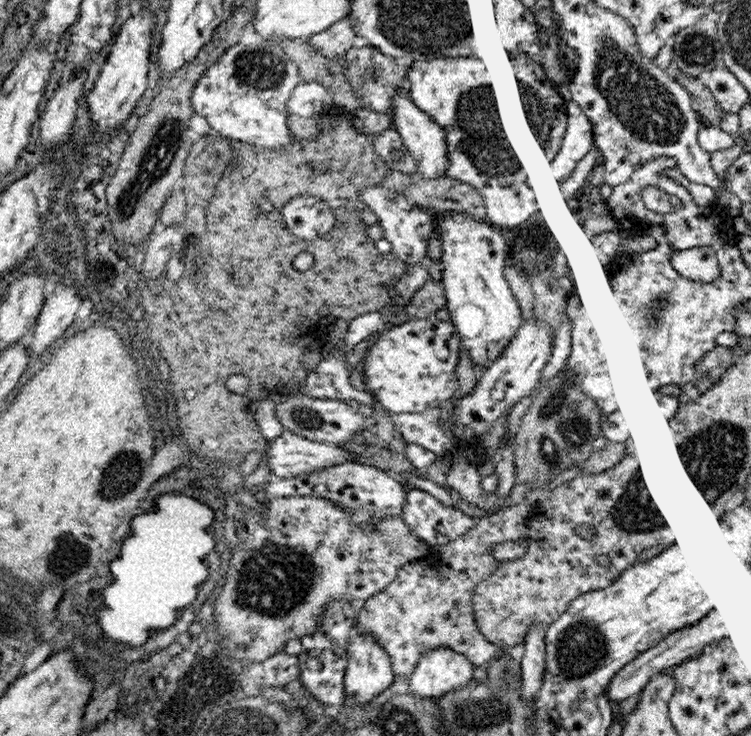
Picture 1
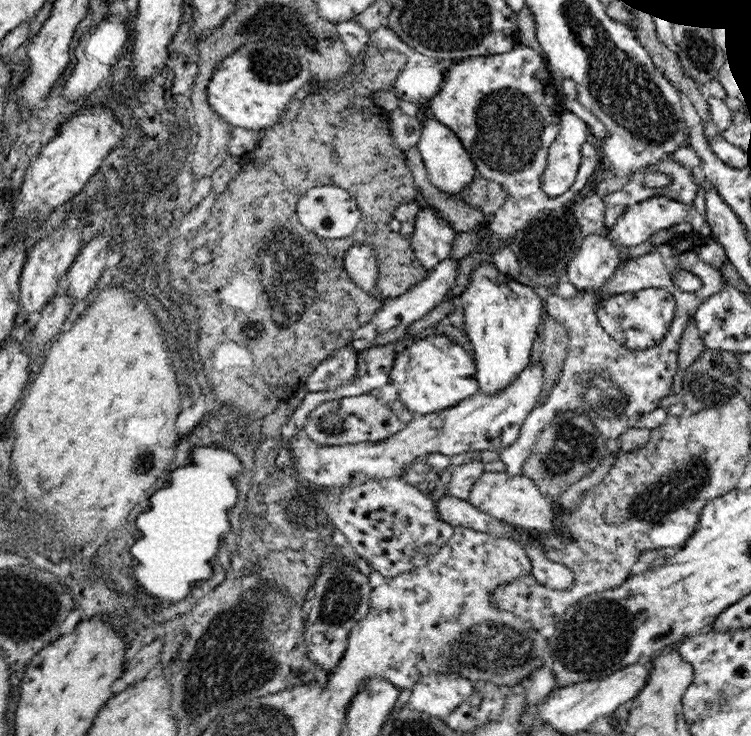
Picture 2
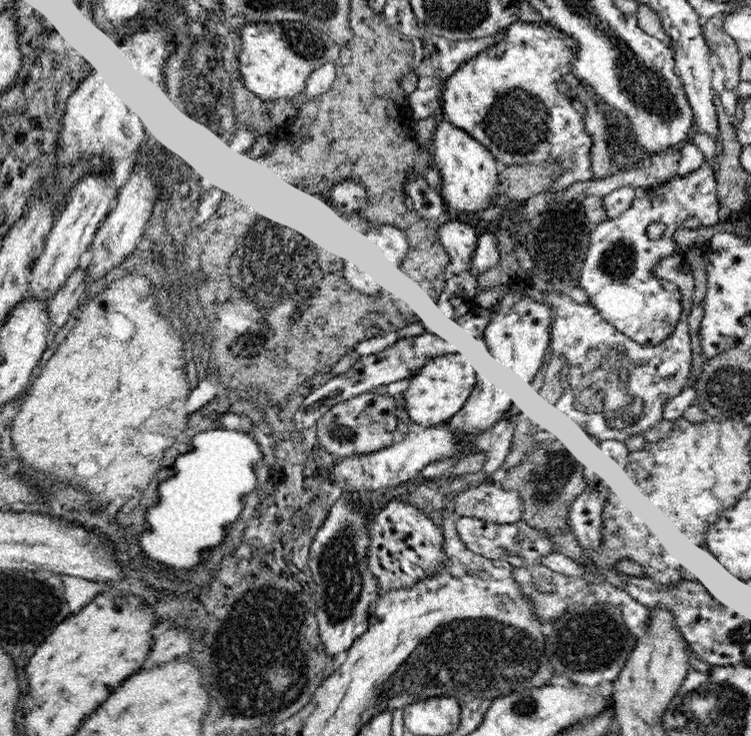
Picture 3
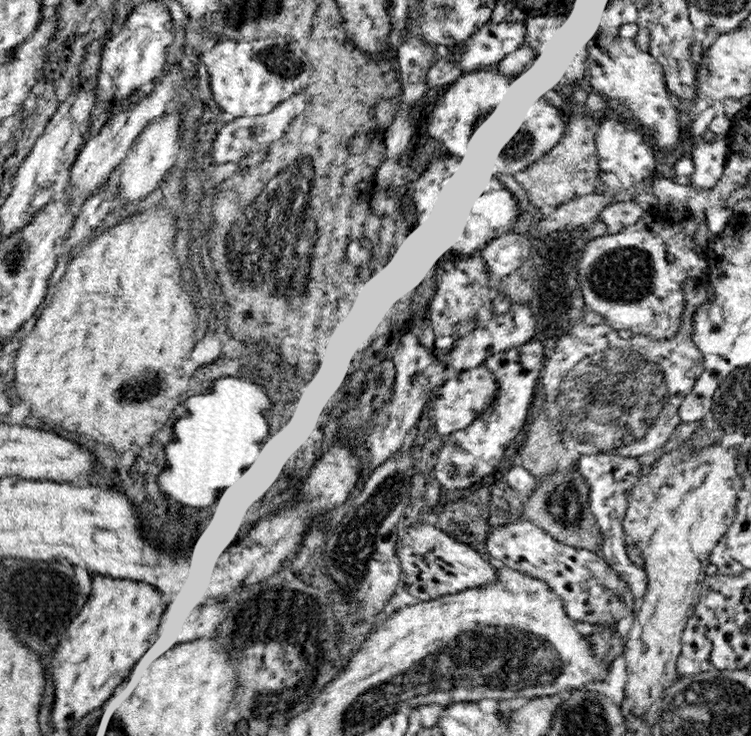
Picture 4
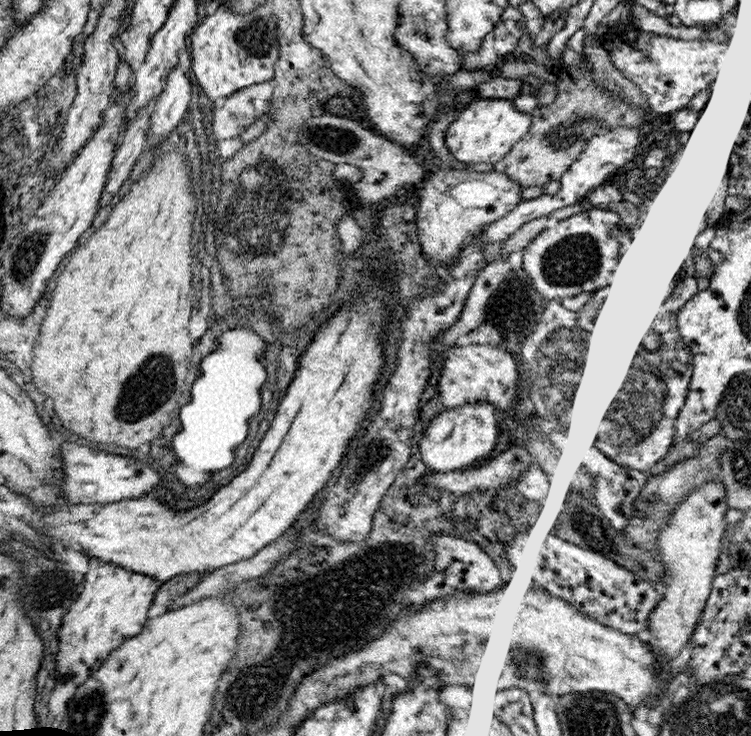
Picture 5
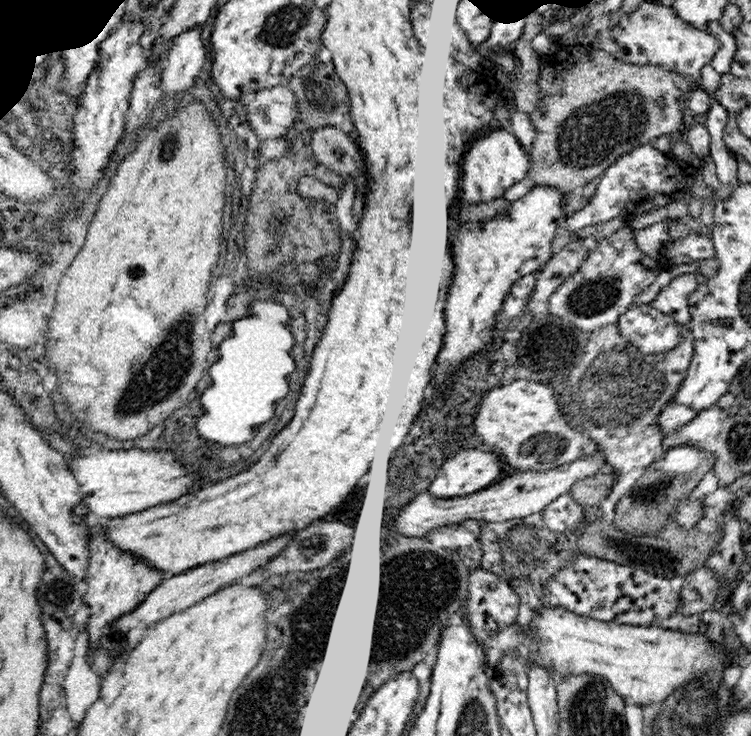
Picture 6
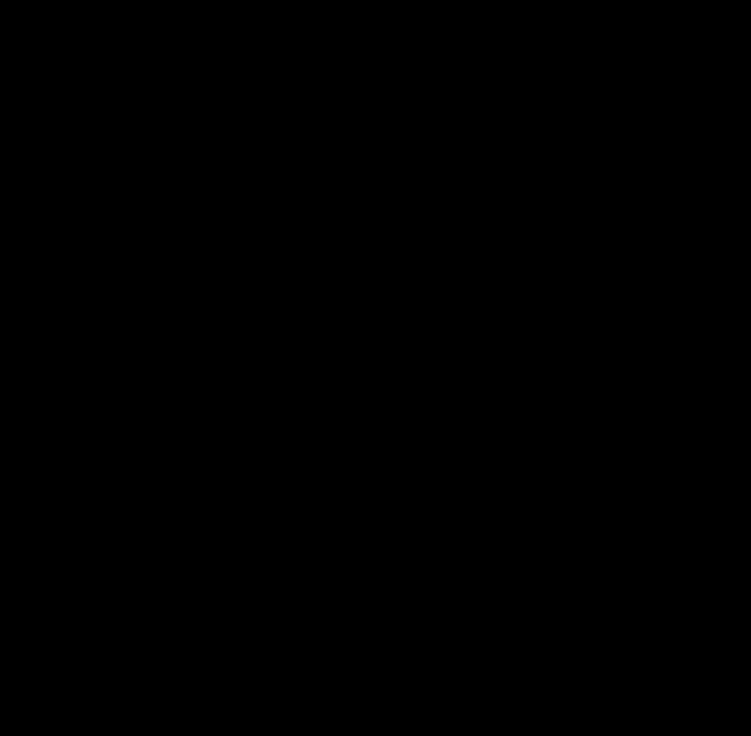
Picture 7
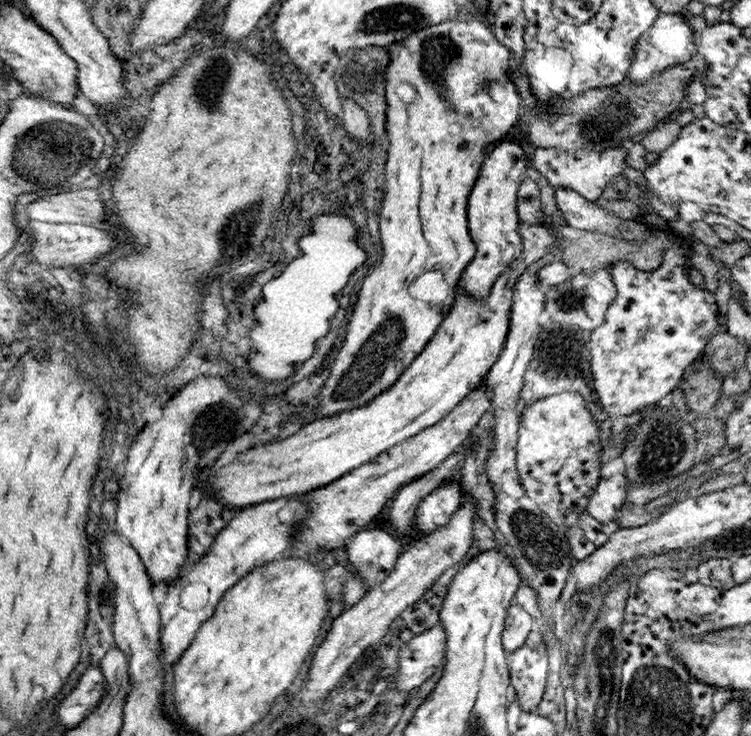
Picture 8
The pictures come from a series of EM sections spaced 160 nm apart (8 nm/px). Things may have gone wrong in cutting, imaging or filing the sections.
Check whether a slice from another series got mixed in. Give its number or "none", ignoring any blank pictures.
none

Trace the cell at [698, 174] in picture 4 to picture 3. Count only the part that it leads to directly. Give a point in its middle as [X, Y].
[618, 274]

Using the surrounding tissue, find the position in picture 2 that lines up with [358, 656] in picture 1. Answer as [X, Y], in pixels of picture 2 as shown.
[366, 653]

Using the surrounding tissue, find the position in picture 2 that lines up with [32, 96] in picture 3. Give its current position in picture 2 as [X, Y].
[42, 102]

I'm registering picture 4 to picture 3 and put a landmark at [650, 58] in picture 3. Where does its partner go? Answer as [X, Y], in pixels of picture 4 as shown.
[642, 78]

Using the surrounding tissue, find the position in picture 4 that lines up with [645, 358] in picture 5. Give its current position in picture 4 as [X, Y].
[648, 359]

